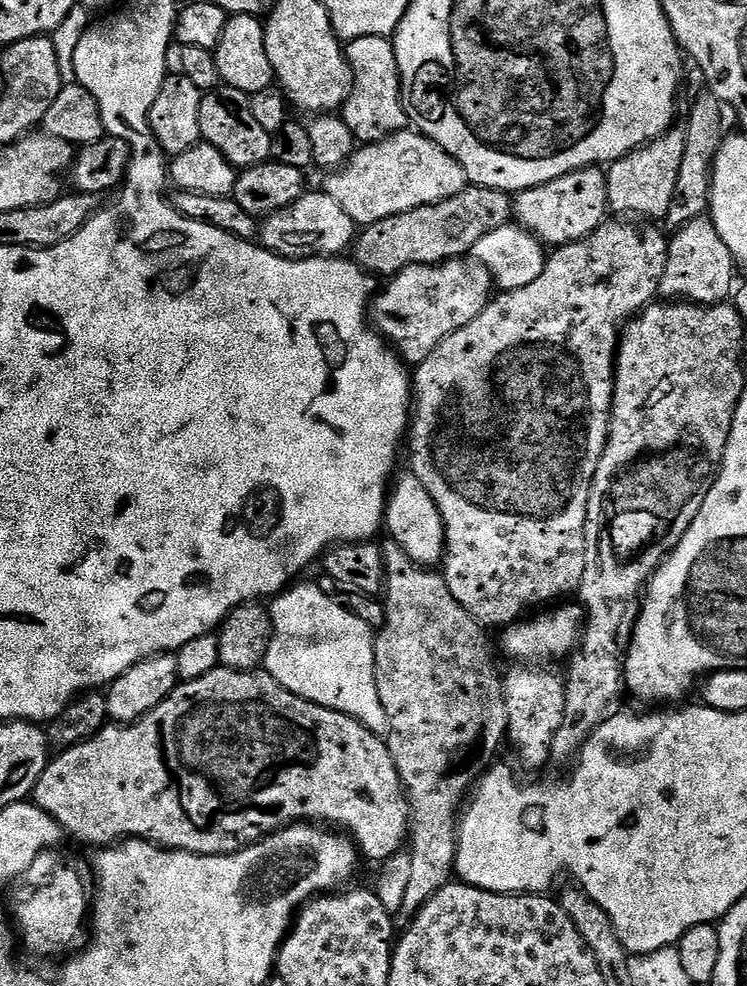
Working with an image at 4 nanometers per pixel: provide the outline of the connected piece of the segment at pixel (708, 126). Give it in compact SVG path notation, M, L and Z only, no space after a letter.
M703 94L692 104L692 113L684 128L684 149L682 150L682 167L678 169L678 183L674 185L674 202L666 217L669 229L684 228L698 217L709 211L708 199L712 193L712 162L716 158L720 133L720 111L722 105L715 96Z

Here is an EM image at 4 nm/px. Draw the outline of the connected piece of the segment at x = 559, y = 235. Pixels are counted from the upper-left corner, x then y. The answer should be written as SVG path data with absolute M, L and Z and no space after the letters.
M599 167L579 168L570 174L562 174L562 178L515 193L512 201L515 223L545 246L573 244L586 238L605 223L607 216L604 215L609 212L608 178Z

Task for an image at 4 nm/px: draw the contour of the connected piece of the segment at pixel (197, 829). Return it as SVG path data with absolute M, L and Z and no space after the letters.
M217 666L214 670L210 670L210 674L202 674L202 678L185 680L177 684L176 689L161 704L154 706L154 710L146 713L141 720L135 720L133 724L126 725L109 723L89 740L75 744L73 748L57 751L49 759L46 770L42 770L42 778L38 778L30 800L46 814L50 814L50 818L56 821L56 825L67 835L69 832L74 839L81 840L84 844L111 846L131 838L146 840L149 844L165 850L193 852L199 856L225 856L231 852L237 852L250 844L257 844L259 840L263 840L272 832L277 832L279 828L287 828L289 824L297 822L319 822L321 825L343 830L354 841L365 861L388 860L405 847L410 836L406 789L400 782L394 760L390 758L387 743L377 733L371 732L354 718L330 710L326 706L318 706L309 700L303 700L301 696L295 696L290 690L282 687L266 670L239 672Z

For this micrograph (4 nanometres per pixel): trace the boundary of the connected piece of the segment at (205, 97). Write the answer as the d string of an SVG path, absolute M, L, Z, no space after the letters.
M224 86L203 93L198 110L198 126L200 140L218 150L225 161L237 170L253 168L255 164L263 164L272 156L273 133L262 130L262 126L254 122L245 93L237 88Z

